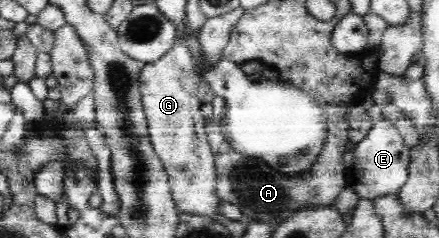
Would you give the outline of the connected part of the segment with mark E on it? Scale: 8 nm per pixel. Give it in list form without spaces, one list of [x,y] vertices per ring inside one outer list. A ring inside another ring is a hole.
[[[383,114],[374,117],[370,131],[356,144],[350,154],[350,179],[355,181],[355,192],[360,198],[372,201],[387,194],[398,194],[408,181],[410,148],[399,134],[397,127]]]

